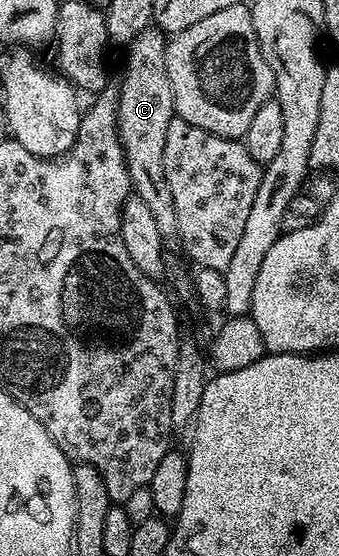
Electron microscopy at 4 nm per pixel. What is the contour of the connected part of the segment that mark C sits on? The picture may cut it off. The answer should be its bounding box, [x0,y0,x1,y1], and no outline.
[115,25,179,241]

